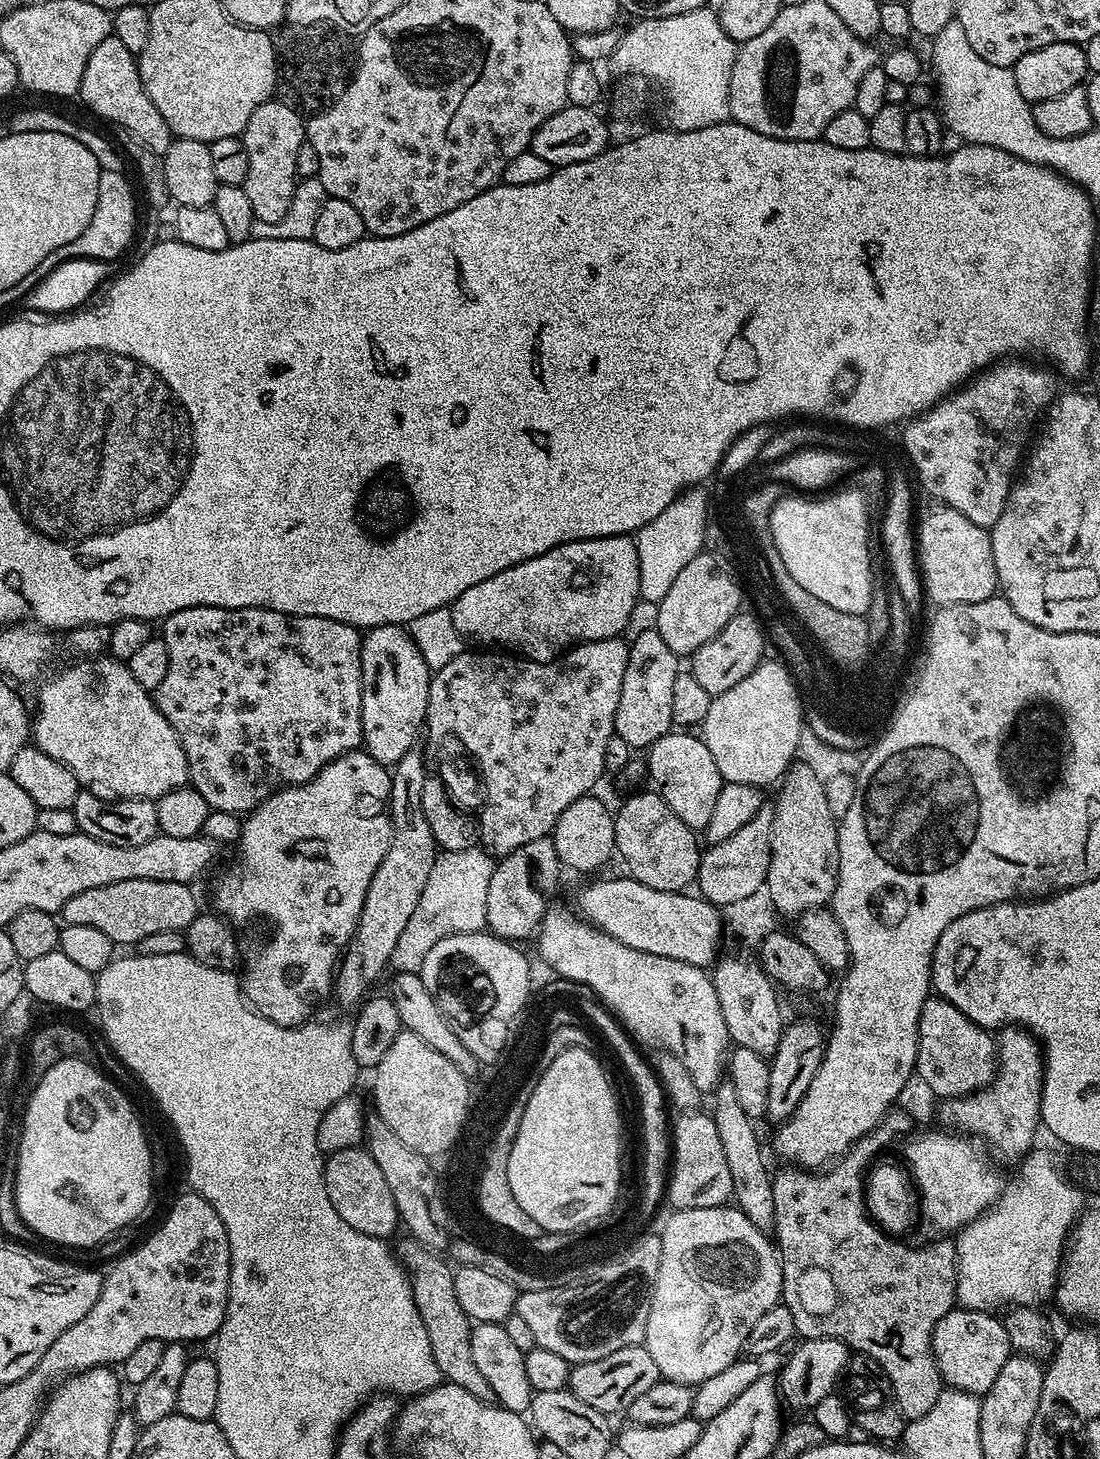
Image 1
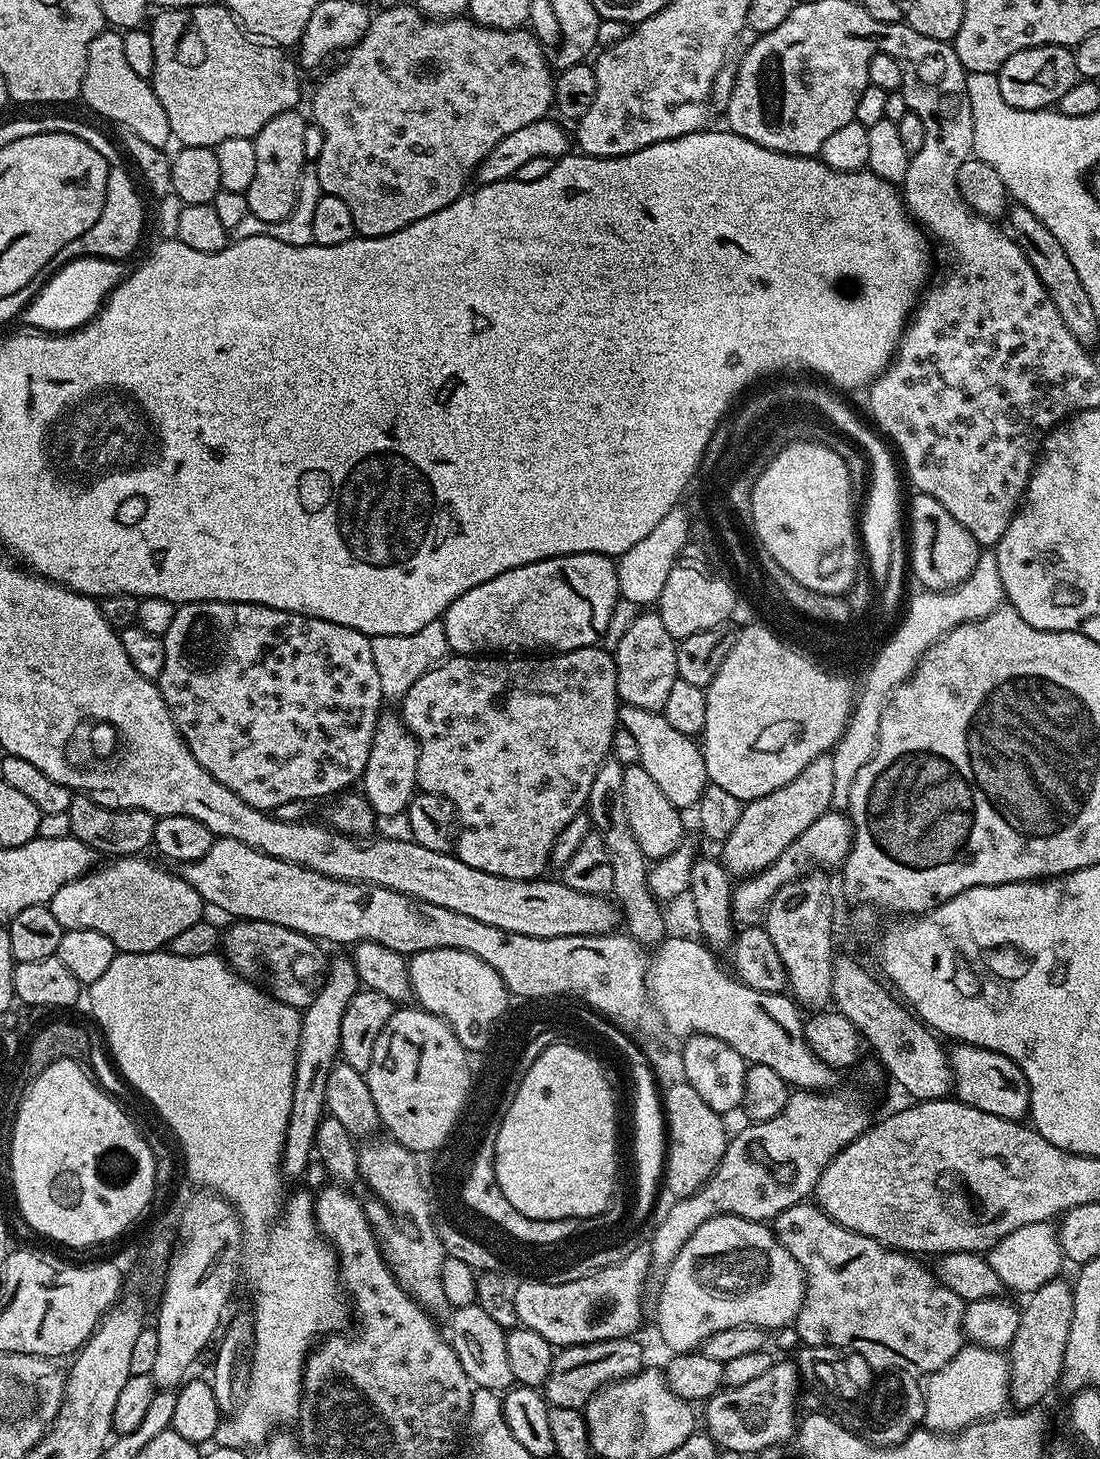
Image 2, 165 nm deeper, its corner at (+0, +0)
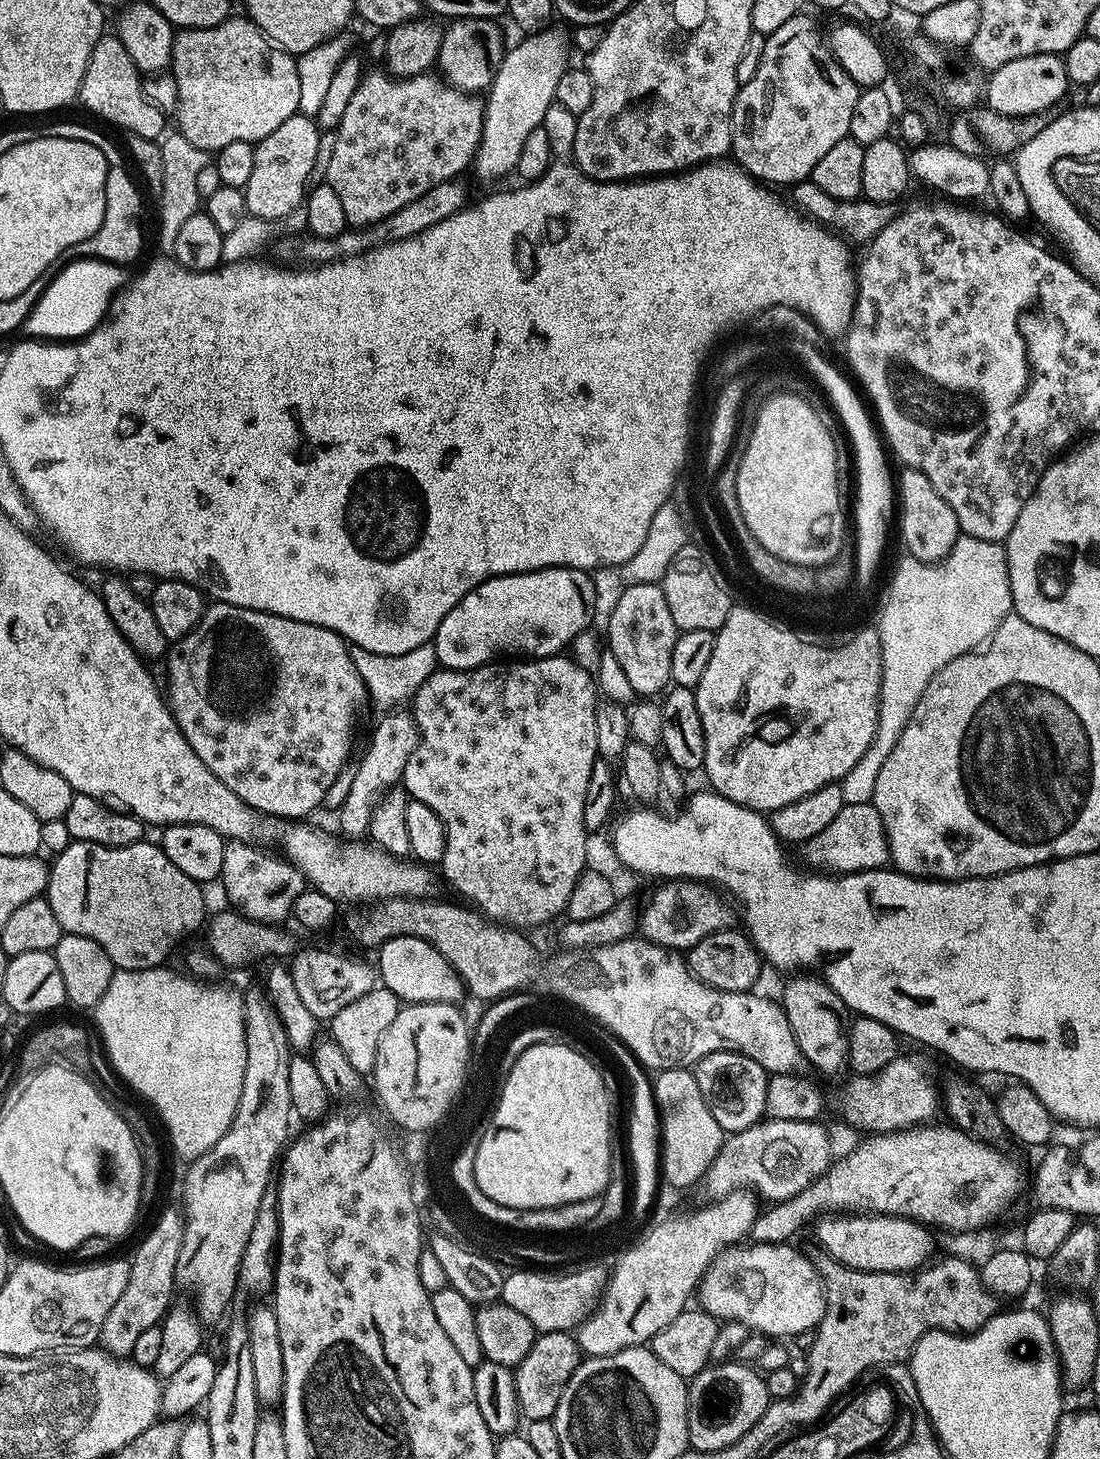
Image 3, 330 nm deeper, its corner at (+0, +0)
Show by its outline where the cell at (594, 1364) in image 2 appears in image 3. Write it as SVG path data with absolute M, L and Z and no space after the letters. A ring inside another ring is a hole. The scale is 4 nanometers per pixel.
M541 1332L537 1335L530 1354L517 1364L514 1369L516 1393L519 1396L520 1408L525 1421L551 1420L556 1415L556 1407L562 1398L566 1382L580 1365L582 1351L572 1332Z

